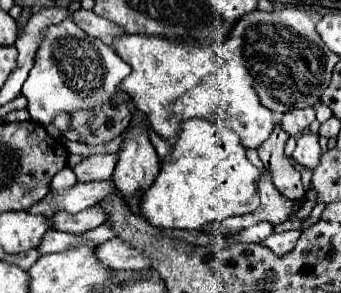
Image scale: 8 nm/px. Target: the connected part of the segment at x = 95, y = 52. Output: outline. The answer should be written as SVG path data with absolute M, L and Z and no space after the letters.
M65 18L61 24L49 26L29 78L23 84L27 112L31 114L31 120L49 126L59 112L71 114L77 110L105 106L121 92L119 84L129 72L129 64L125 64L113 48L87 36L71 18Z

